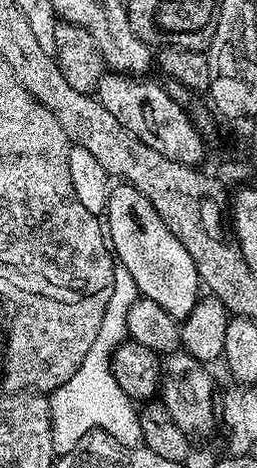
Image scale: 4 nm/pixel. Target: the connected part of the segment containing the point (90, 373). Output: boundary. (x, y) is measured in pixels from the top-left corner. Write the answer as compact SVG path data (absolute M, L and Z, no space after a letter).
M116 264L113 271L112 294L106 304L105 315L102 316L101 327L97 331L97 340L93 347L89 347L89 355L85 355L81 367L73 371L73 375L61 387L51 390L49 400L51 403L53 443L56 450L66 451L78 446L80 439L86 433L100 429L117 439L118 443L132 446L142 446L141 423L139 422L139 409L136 402L117 387L117 379L111 374L111 354L121 342L128 340L127 320L129 307L141 296L135 277L125 271L125 267Z

